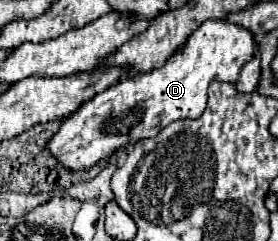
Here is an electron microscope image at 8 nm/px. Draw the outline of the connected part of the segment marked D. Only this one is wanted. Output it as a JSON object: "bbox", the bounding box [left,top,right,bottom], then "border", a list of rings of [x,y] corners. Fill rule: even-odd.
{"bbox":[48,19,258,171],"border":[[[226,19],[206,21],[190,35],[186,49],[170,57],[164,67],[122,79],[118,85],[112,85],[86,101],[86,105],[70,115],[60,131],[48,141],[48,151],[68,169],[78,171],[82,167],[92,167],[102,157],[114,155],[128,143],[154,137],[162,127],[176,119],[198,119],[206,109],[210,81],[222,77],[220,81],[226,79],[236,83],[240,69],[254,57],[256,49],[258,43],[250,29],[228,23]],[[228,75],[234,75],[234,81]]]}

